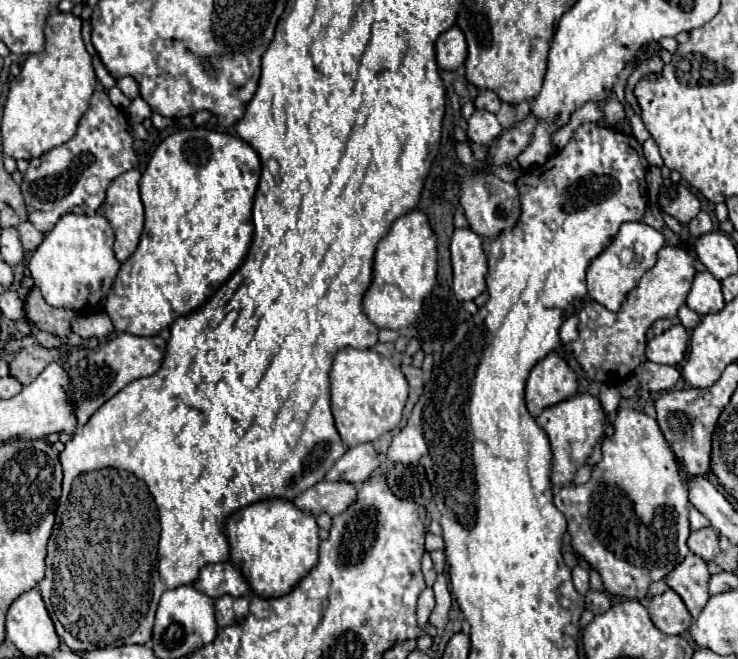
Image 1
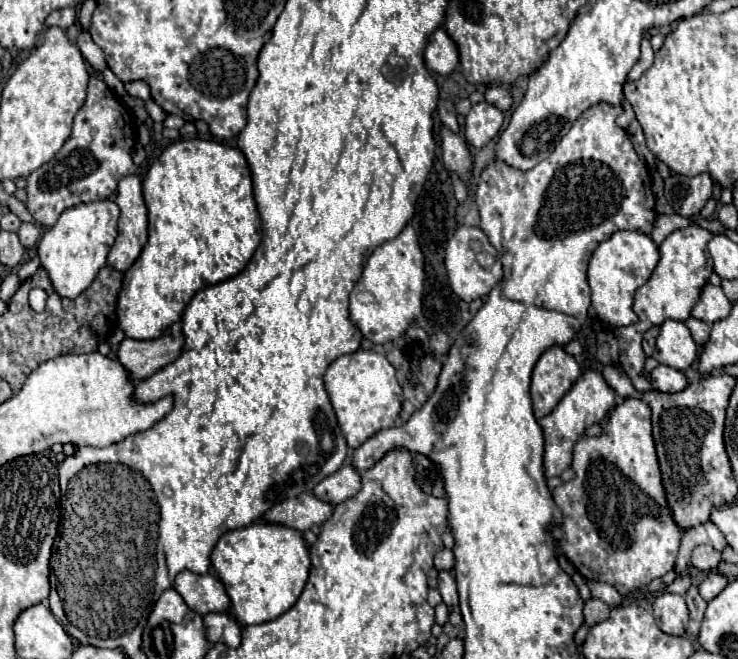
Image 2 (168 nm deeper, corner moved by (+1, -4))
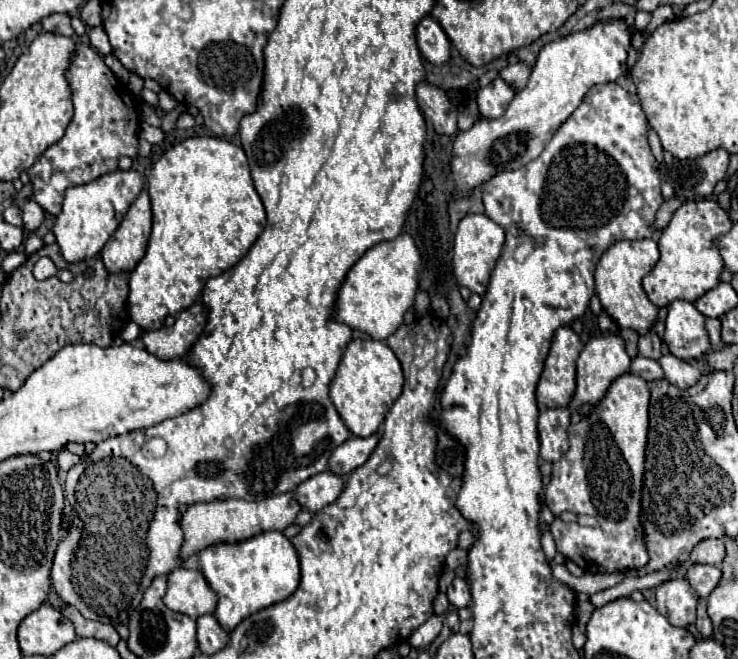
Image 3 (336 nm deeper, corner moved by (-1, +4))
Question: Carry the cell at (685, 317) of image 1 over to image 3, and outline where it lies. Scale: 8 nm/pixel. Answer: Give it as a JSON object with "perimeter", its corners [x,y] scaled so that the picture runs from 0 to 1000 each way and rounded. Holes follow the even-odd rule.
{"perimeter":[[[959,484],[959,487],[957,487],[957,499],[959,499],[959,505],[962,505],[962,520],[970,524],[967,530],[973,530],[973,527],[978,524],[978,514],[976,514],[976,499],[978,499],[976,484]]]}

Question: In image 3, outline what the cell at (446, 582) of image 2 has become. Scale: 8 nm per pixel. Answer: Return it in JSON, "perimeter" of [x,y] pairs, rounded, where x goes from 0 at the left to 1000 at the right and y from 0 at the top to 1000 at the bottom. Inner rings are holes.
{"perimeter":[[[623,876],[615,879],[615,885],[607,891],[607,909],[618,924],[634,921],[634,915],[637,915],[637,891],[634,891],[631,879],[623,879]]]}

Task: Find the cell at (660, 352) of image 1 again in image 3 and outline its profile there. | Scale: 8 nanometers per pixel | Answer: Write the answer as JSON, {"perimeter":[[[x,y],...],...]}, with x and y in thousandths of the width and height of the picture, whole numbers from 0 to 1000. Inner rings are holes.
{"perimeter":[[[913,457],[905,466],[900,517],[908,536],[932,548],[946,545],[962,530],[959,502],[954,496],[957,481],[935,457]]]}

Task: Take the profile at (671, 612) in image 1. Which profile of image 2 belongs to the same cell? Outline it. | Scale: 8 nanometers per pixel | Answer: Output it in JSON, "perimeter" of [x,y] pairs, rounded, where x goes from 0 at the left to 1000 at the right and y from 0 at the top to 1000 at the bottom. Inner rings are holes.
{"perimeter":[[[894,900],[886,909],[889,948],[905,964],[927,964],[932,948],[932,921],[924,903]]]}

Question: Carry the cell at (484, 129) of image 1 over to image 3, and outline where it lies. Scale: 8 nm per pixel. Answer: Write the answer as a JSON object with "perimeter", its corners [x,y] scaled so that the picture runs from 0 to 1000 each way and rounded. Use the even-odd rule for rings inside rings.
{"perimeter":[[[672,117],[664,129],[648,135],[645,153],[648,153],[650,175],[664,178],[664,181],[678,178],[691,159],[691,153],[696,150],[696,141],[699,138],[680,117]]]}

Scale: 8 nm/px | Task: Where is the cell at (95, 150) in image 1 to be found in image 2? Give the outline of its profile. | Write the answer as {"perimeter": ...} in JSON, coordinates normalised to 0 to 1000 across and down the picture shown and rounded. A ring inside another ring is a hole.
{"perimeter":[[[125,117],[119,126],[117,156],[100,178],[98,205],[89,211],[70,244],[38,266],[35,314],[46,335],[57,344],[70,344],[87,317],[152,299],[157,293],[160,275],[184,263],[184,250],[179,247],[176,235],[182,214],[184,199],[179,171],[157,150],[154,141],[146,138],[138,120]]]}

